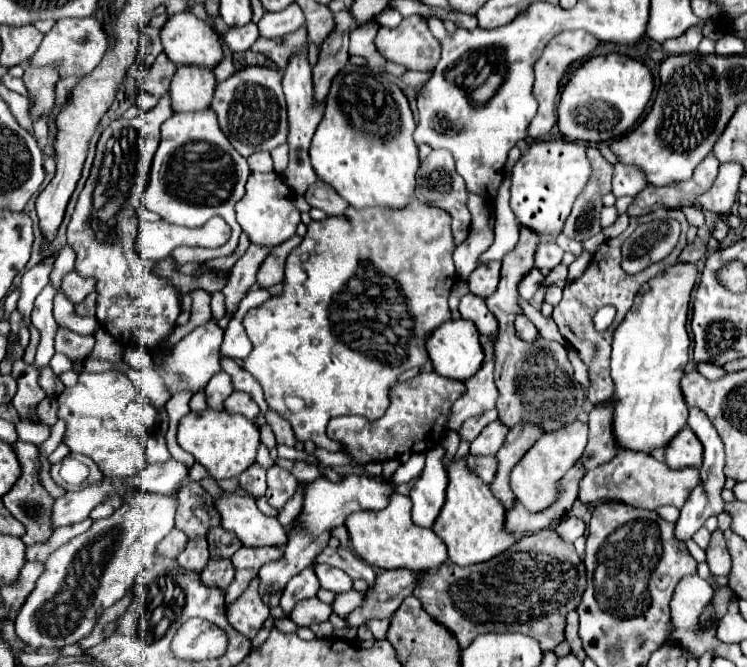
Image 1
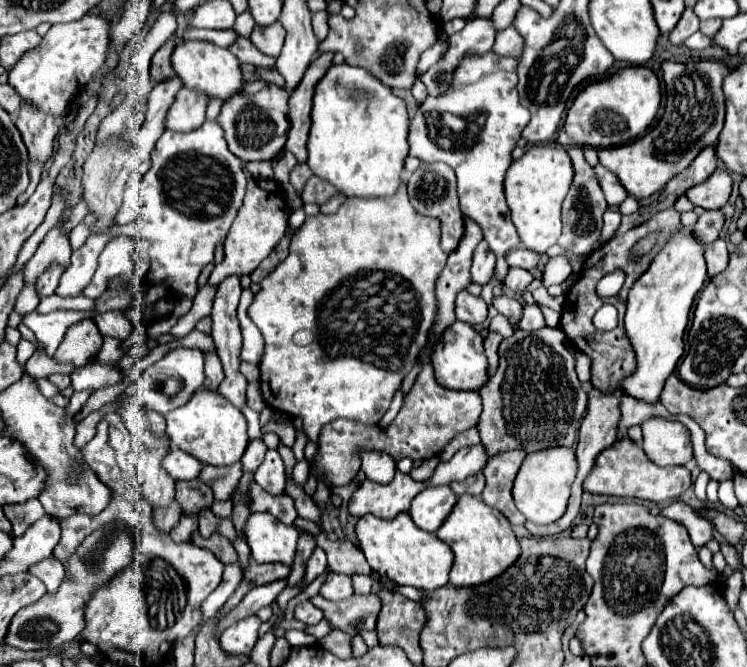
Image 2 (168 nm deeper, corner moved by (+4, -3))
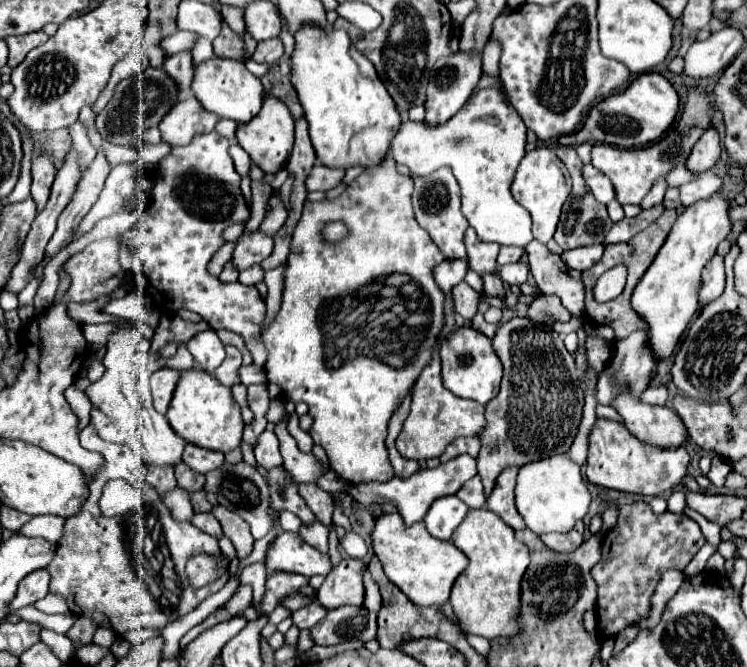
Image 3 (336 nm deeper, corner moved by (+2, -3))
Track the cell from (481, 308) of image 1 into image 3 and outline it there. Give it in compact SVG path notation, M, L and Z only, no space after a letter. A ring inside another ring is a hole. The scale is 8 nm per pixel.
M461 281L453 289L453 301L455 301L455 313L459 313L463 319L473 319L477 315L481 295L473 291L465 281Z

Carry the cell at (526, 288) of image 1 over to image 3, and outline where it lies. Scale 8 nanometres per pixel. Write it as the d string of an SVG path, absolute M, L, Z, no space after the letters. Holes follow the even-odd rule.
M523 261L499 267L499 277L509 285L523 285L527 281L527 275L529 275L529 267Z

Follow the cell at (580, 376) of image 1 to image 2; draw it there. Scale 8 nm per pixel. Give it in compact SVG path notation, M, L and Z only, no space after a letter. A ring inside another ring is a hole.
M625 395L625 401L621 401L621 433L617 435L619 439L627 435L627 427L631 425L641 425L643 421L647 421L649 417L653 415L665 415L665 407L661 405L661 401L655 401L655 403L645 403L645 401L639 401L635 397L629 397Z

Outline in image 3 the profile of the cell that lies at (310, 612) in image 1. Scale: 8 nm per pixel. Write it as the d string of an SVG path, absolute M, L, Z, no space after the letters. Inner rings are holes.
M311 603L311 605L297 609L291 615L291 619L293 619L293 625L297 625L299 629L311 629L313 625L317 625L325 617L325 613L327 613L325 607L321 607L319 603Z

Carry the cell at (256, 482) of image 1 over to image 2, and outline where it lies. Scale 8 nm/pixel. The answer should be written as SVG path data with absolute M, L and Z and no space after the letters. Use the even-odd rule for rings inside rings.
M251 439L243 457L241 457L241 465L243 465L243 471L255 471L257 465L261 465L263 457L265 457L265 451L267 451L267 445L263 443L263 439Z

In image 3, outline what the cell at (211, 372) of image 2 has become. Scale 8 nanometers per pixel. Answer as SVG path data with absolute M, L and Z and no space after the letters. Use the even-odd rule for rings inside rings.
M213 329L197 333L189 343L187 343L189 353L195 359L195 367L207 373L213 373L225 359L225 349L221 339Z

